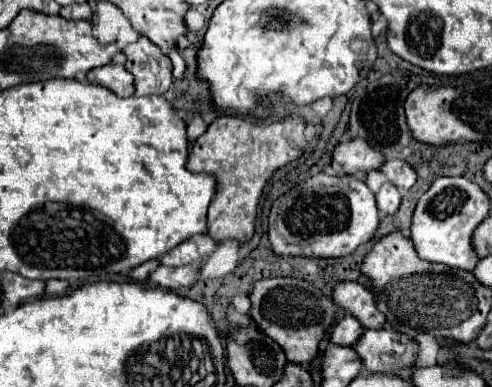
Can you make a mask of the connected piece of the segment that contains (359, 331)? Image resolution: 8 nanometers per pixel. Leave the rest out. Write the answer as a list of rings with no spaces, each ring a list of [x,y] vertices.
[[[345,315],[343,321],[339,321],[339,323],[333,327],[333,331],[331,331],[329,337],[331,337],[333,343],[337,343],[337,345],[353,347],[353,345],[357,345],[357,341],[359,341],[359,337],[363,335],[363,331],[365,331],[365,327],[359,323],[359,319],[355,319],[353,315]]]

